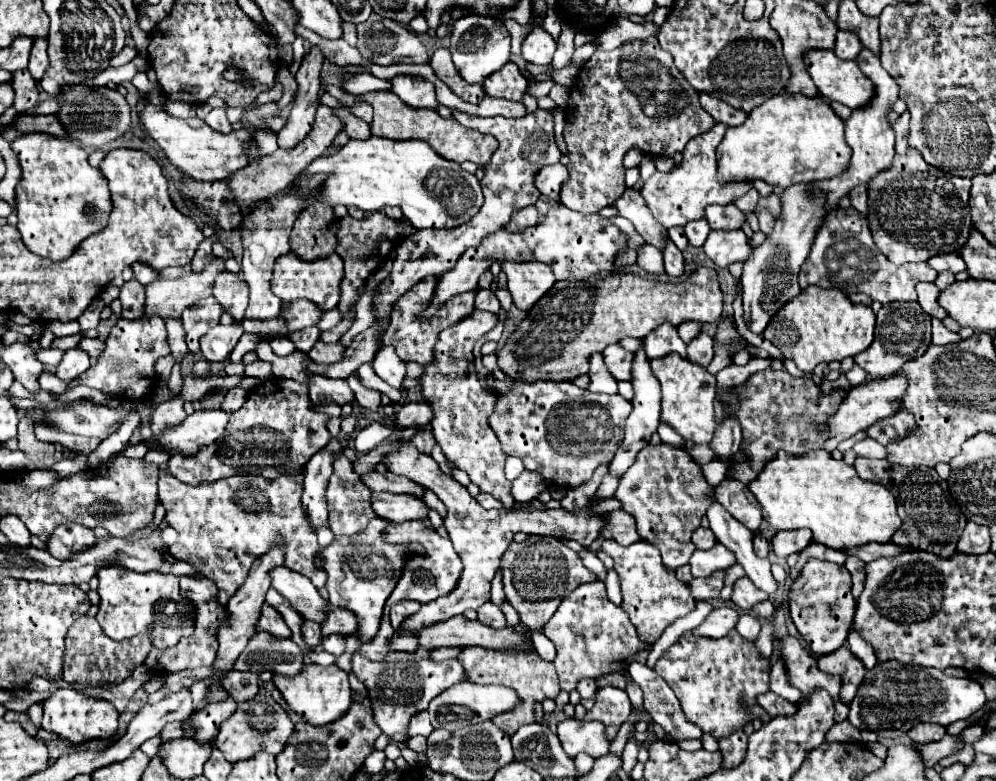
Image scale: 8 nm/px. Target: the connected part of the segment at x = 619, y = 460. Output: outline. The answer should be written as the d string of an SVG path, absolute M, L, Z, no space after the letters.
M636 351L634 355L634 409L630 413L630 417L626 419L626 429L624 429L624 441L620 445L620 449L616 451L614 461L610 463L610 475L622 475L626 473L626 469L634 463L634 457L648 445L652 433L656 433L658 429L658 419L660 419L660 389L658 389L658 379L654 377L654 373L650 373L650 363L646 359L646 355L640 351Z

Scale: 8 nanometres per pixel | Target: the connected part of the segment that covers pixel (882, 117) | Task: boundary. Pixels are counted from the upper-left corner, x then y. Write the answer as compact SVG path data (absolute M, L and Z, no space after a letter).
M862 49L862 53L860 53L856 63L860 65L860 69L876 85L876 95L874 95L870 107L852 111L850 119L846 121L846 143L852 147L852 159L850 159L848 167L844 169L844 173L840 173L838 177L824 179L824 181L816 183L822 191L828 193L828 205L826 205L828 213L838 207L838 201L844 195L848 195L854 185L868 183L876 173L880 173L882 169L888 169L888 165L892 163L892 157L894 157L894 131L892 131L892 127L890 127L890 123L886 119L886 113L890 111L890 103L898 99L898 87L894 85L894 79L882 69L880 59L874 57L868 49Z

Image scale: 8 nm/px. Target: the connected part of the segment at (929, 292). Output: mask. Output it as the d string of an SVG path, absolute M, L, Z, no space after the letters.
M922 283L918 285L918 303L922 305L922 309L926 313L930 313L932 317L938 317L938 319L946 319L948 313L938 305L938 295L940 295L940 289L934 285L934 283Z

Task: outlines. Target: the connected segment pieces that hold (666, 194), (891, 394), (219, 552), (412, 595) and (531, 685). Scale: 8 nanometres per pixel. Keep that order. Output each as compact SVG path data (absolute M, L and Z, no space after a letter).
M718 123L710 133L704 133L702 137L694 137L694 141L690 141L686 145L684 159L676 169L672 169L668 173L656 171L644 183L640 193L642 193L642 197L646 197L648 209L652 211L654 219L660 221L666 229L674 227L674 225L684 227L686 223L690 223L694 219L702 219L706 205L734 203L738 197L742 197L750 189L750 183L718 185L718 181L716 181L716 169L718 169L718 165L716 165L716 147L722 141L726 129L728 129L728 125Z
M898 375L896 377L888 377L888 379L880 379L880 381L874 379L874 381L868 381L864 385L854 387L848 393L848 397L842 401L840 409L828 419L828 439L822 445L822 449L832 453L838 447L840 441L850 439L858 431L864 431L866 427L870 427L878 419L894 415L898 411L898 405L900 405L900 399L902 399L904 391L906 391L906 377L898 377Z
M160 473L158 497L166 507L168 525L178 531L178 539L170 547L172 555L180 561L188 561L204 577L210 577L216 583L218 605L226 605L238 585L246 581L246 573L252 563L280 541L284 543L284 565L310 577L318 589L324 587L326 573L314 567L314 557L320 547L300 501L302 473L280 475L276 479L264 479L260 475L232 475L212 483L200 483L198 487L186 485L168 473Z
M406 521L406 523L388 523L386 527L386 533L382 533L382 537L386 537L386 541L390 543L420 543L428 557L412 557L410 559L410 565L406 565L406 573L402 573L394 593L388 597L386 605L394 605L398 601L418 601L418 603L430 603L434 599L438 599L440 595L448 595L458 579L460 579L460 573L462 573L462 561L460 557L456 555L454 547L450 545L450 539L444 539L440 537L434 529L428 529L422 521Z
M464 647L464 651L458 655L458 659L462 661L466 675L472 683L480 683L480 685L500 683L500 685L512 687L522 697L522 707L518 707L516 711L494 717L494 723L508 735L514 735L522 725L528 725L534 721L532 719L534 717L534 711L532 711L534 703L544 701L544 699L556 699L556 695L560 693L558 675L556 675L554 665L544 661L536 651L504 653L504 651L484 649L484 647Z

